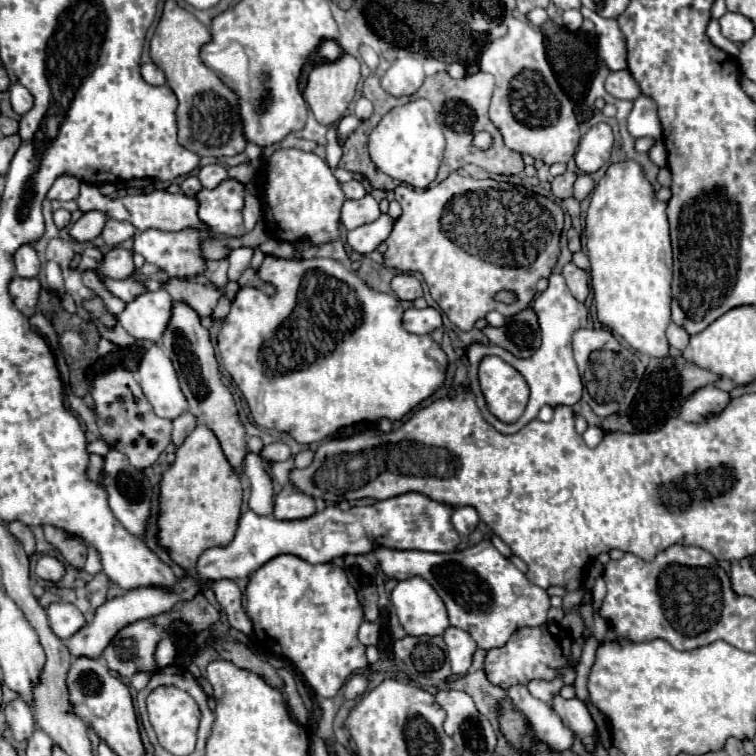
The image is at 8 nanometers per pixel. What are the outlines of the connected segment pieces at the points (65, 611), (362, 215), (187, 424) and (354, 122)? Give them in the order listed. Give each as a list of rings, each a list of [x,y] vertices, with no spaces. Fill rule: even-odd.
[[[65,601],[59,603],[51,603],[47,607],[47,617],[49,617],[49,625],[53,629],[53,633],[59,639],[69,639],[73,633],[77,633],[81,627],[87,625],[83,613]]]
[[[365,195],[363,199],[357,201],[345,201],[341,209],[341,223],[347,229],[355,229],[359,225],[375,221],[379,215],[381,215],[379,203],[371,195]]]
[[[185,411],[181,413],[181,417],[175,417],[173,419],[173,443],[175,445],[181,445],[185,441],[185,437],[197,427],[197,419]]]
[[[355,115],[343,117],[343,119],[339,121],[339,125],[337,125],[337,131],[339,131],[339,143],[343,143],[343,139],[359,127],[359,123],[361,123],[361,121],[359,121]]]

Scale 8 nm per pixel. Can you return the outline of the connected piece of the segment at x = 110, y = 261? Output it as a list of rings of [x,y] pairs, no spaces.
[[[115,247],[103,257],[101,271],[113,279],[127,279],[133,273],[133,253],[121,247]]]

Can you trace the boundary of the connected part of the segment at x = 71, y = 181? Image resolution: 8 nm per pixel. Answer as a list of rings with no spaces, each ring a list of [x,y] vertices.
[[[61,175],[53,187],[47,193],[47,199],[59,199],[59,201],[69,201],[69,199],[77,199],[79,197],[79,189],[81,189],[81,181],[77,181],[75,177],[69,175]]]

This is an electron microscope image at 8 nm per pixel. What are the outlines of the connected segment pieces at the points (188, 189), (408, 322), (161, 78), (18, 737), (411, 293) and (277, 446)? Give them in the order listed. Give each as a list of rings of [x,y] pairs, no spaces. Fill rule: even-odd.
[[[189,175],[189,177],[181,183],[181,191],[183,191],[187,197],[195,197],[199,189],[201,189],[201,183],[199,183],[199,179],[197,179],[195,175]]]
[[[409,307],[403,315],[403,327],[415,335],[433,333],[435,329],[441,327],[441,313],[433,307],[425,307],[425,309]]]
[[[153,63],[141,65],[141,77],[143,77],[149,85],[155,85],[155,87],[165,85],[165,75],[163,75],[163,71],[157,69]]]
[[[21,697],[7,703],[5,717],[7,717],[7,723],[13,731],[15,741],[27,741],[33,735],[33,731],[35,731],[33,709],[29,709],[29,705]]]
[[[401,273],[401,275],[395,275],[393,281],[391,281],[391,289],[395,291],[395,295],[403,301],[415,301],[417,297],[423,295],[423,289],[421,289],[421,283],[413,277],[413,275],[407,275],[407,273]]]
[[[271,443],[271,445],[265,445],[259,455],[267,461],[287,461],[291,457],[291,451],[285,443]]]

